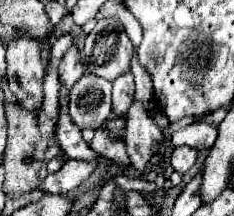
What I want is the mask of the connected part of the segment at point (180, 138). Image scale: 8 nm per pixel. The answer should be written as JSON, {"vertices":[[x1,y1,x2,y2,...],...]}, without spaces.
{"vertices":[[198,121,198,123,188,125,186,129,180,129,176,133,164,135,164,143,170,145,170,147,188,145,188,147,194,147,194,149,202,151,202,149,210,149,214,145,216,135,218,135,216,127,212,127,206,121]]}

